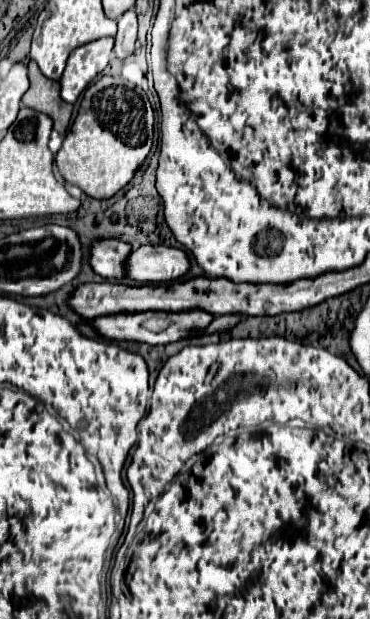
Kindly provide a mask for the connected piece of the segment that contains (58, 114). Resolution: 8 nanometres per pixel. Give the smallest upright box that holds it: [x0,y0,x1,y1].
[22,60,72,134]

